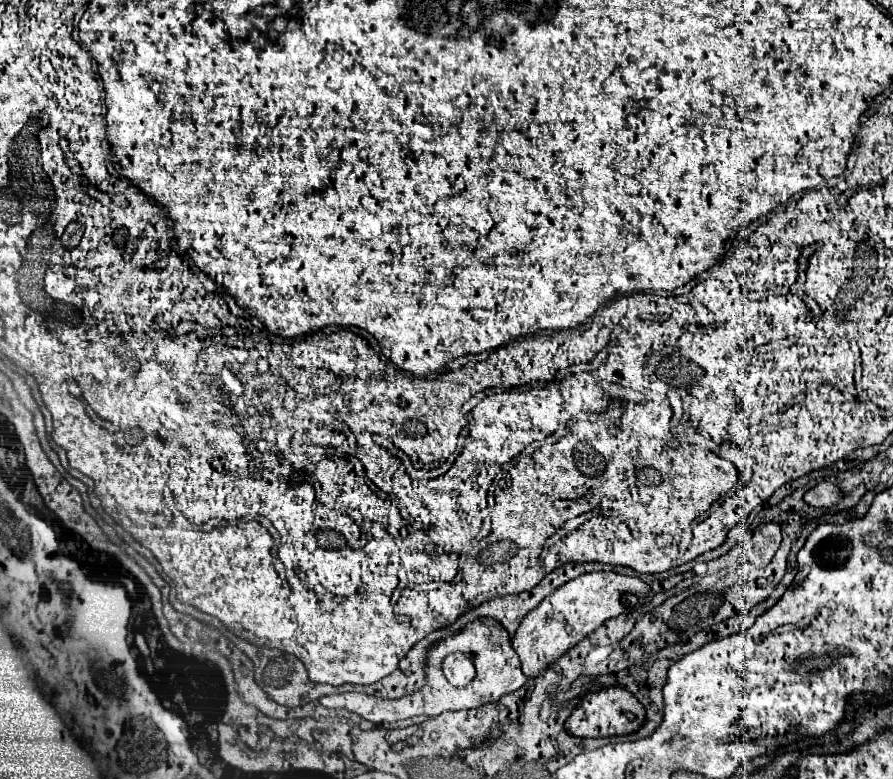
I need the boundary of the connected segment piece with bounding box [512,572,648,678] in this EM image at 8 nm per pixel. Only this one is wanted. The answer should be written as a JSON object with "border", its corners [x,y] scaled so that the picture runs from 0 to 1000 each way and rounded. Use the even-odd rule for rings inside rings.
{"border":[[[661,734],[643,742],[641,747],[632,750],[614,768],[609,768],[602,780],[587,791],[580,811],[573,819],[573,832],[585,850],[587,865],[591,870],[605,868],[616,852],[627,847],[627,842],[632,842],[638,832],[647,829],[658,814],[663,814],[676,796],[697,788],[699,778],[694,775],[694,763],[699,760],[723,765],[726,752],[712,739],[701,739],[692,734]],[[614,842],[618,842],[620,847],[616,850]]]}

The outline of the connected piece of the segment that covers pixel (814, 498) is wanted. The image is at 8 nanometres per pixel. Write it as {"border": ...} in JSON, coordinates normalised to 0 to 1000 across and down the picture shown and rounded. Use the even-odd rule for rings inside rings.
{"border":[[[920,616],[914,624],[909,624],[903,632],[903,647],[907,650],[918,650],[918,652],[929,652],[932,647],[936,647],[941,642],[941,629],[936,626],[936,621]]]}

